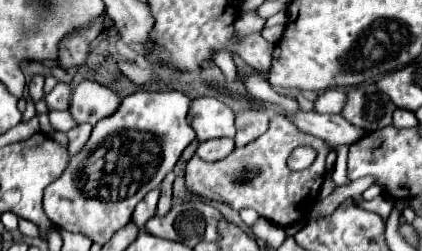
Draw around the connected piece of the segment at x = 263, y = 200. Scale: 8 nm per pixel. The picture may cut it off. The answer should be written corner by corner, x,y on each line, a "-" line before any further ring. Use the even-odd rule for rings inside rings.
273,115
269,131
265,135
261,135
259,139
255,139
245,147
237,147
233,155
229,155
227,159
221,159
221,163
205,163
197,159
197,155
193,155
191,161
187,163
185,185
191,193
201,195
203,199
227,203
237,211
251,207
261,217
281,227
289,227
305,219
311,207
315,205
327,173
325,159
329,151
331,151
331,145
325,143
323,139
297,131
297,127
289,123
289,119
283,119
281,115
-
299,145
311,145
317,149
319,155
309,169
297,173
287,167
287,157

